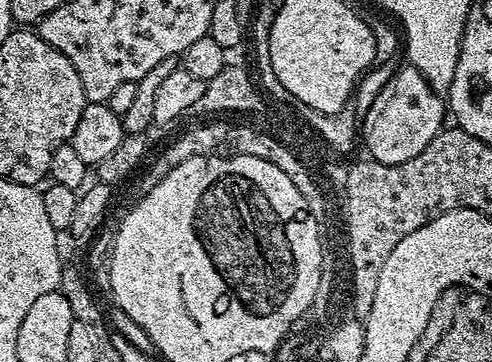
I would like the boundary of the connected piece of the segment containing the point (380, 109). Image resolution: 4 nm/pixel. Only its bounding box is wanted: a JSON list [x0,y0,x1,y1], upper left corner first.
[361,63,445,165]

